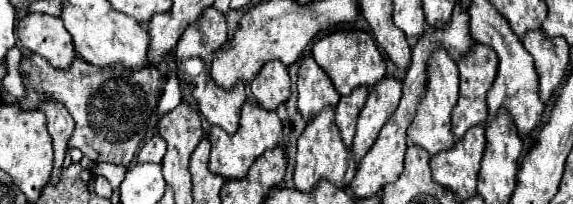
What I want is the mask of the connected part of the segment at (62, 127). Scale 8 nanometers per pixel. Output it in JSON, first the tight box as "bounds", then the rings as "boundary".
{"bounds":[39,100,73,176],"boundary":[[[45,100],[39,104],[39,110],[47,116],[47,126],[49,134],[53,138],[53,148],[55,148],[55,168],[51,176],[59,176],[59,170],[63,168],[63,160],[67,154],[67,142],[73,132],[73,118],[67,112],[59,100]]]}

